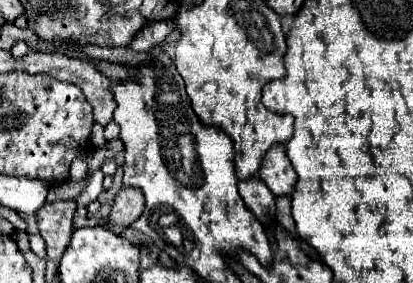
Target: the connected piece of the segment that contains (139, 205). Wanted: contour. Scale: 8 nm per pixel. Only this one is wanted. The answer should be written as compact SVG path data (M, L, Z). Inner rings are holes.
M123 187L115 197L111 213L107 217L109 227L131 227L135 219L139 219L145 207L145 199L141 199L141 191L135 187Z

